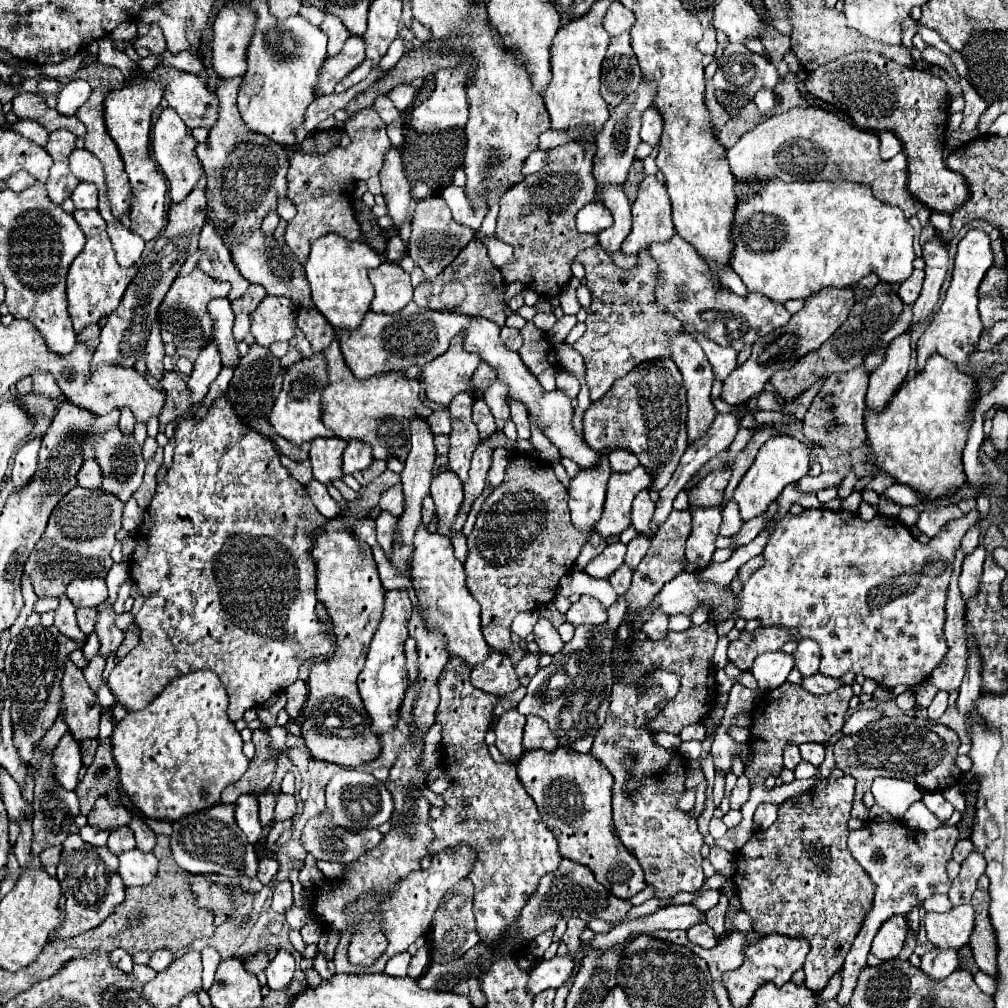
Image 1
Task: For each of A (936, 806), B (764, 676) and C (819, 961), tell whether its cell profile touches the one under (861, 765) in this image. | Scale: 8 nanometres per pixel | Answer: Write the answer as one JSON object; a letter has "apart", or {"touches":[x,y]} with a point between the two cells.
{"A":{"touches":[932,791]},"B":"apart","C":{"touches":[853,794]}}

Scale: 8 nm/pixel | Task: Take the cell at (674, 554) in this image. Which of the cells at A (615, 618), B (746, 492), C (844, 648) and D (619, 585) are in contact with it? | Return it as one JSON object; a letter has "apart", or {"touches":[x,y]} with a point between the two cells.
{"A":{"touches":[627,602]},"B":"apart","C":{"touches":[656,593]},"D":{"touches":[630,581]}}

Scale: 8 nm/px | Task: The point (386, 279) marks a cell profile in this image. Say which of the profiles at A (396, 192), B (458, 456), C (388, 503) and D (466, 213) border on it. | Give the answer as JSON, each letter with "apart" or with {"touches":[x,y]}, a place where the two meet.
{"A":"apart","B":"apart","C":"apart","D":"apart"}

